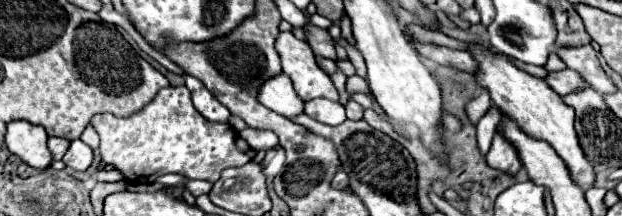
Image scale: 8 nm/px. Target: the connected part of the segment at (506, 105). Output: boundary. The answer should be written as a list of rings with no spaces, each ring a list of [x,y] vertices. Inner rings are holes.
[[[472,46],[470,52],[476,56],[480,64],[480,70],[476,72],[480,86],[490,90],[492,102],[502,110],[502,114],[506,114],[510,120],[516,120],[516,126],[526,136],[548,142],[556,150],[556,154],[566,162],[572,180],[582,190],[588,190],[590,186],[594,186],[594,180],[596,180],[594,164],[584,156],[584,150],[580,148],[580,140],[574,128],[574,112],[564,104],[562,96],[556,96],[556,92],[544,80],[518,70],[502,56],[488,54],[482,46]]]

